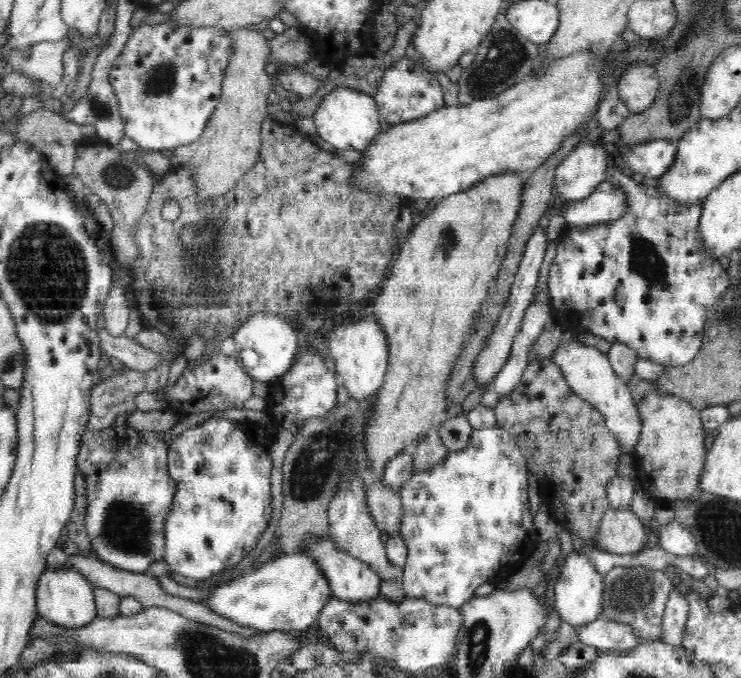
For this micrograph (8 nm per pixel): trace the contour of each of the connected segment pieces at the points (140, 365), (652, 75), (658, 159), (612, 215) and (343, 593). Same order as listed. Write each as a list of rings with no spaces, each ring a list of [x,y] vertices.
[[[106,329],[98,330],[98,341],[100,342],[100,350],[102,354],[106,354],[108,357],[114,356],[121,360],[125,367],[132,370],[138,370],[144,372],[144,370],[150,370],[150,368],[156,368],[160,362],[162,362],[162,353],[154,352],[148,348],[141,346],[136,340],[123,336],[112,336]]]
[[[642,64],[631,65],[617,80],[620,101],[631,113],[652,107],[660,86],[655,68]]]
[[[656,140],[619,148],[624,170],[629,175],[640,173],[642,178],[659,178],[676,160],[674,141]]]
[[[606,181],[588,199],[569,203],[562,208],[564,219],[571,227],[600,227],[603,223],[618,220],[627,209],[626,194]]]
[[[330,539],[311,541],[301,551],[316,560],[336,599],[358,603],[372,601],[380,595],[381,577],[374,570],[371,570],[368,564],[352,557],[349,553],[336,549],[336,545]]]

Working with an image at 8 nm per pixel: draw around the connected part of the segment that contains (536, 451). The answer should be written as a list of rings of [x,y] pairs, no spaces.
[[[552,358],[531,360],[524,369],[520,384],[505,398],[500,398],[493,408],[497,426],[516,437],[516,442],[527,462],[527,468],[539,478],[553,482],[549,505],[554,510],[558,523],[575,532],[582,540],[590,541],[597,536],[600,520],[610,507],[606,488],[611,478],[617,476],[620,464],[620,445],[606,428],[605,418],[589,402],[582,400],[568,386],[560,367]]]

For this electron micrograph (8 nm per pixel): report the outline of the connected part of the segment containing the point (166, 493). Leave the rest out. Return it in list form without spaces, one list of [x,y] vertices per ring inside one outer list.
[[[129,414],[120,415],[110,427],[102,430],[87,429],[80,441],[79,453],[77,456],[77,472],[80,473],[85,480],[87,488],[87,513],[85,516],[85,529],[92,544],[93,556],[104,563],[110,564],[112,567],[132,571],[135,573],[145,573],[153,562],[164,559],[165,554],[165,534],[164,534],[164,518],[168,514],[177,491],[177,482],[172,479],[168,472],[168,452],[169,444],[156,431],[136,431],[126,425],[126,419]]]

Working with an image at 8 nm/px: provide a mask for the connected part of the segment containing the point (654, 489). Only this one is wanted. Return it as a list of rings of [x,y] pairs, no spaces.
[[[638,375],[628,380],[628,387],[642,419],[640,440],[632,454],[640,474],[648,474],[651,481],[653,480],[653,484],[648,484],[650,496],[659,504],[682,499],[699,499],[699,477],[707,458],[704,448],[706,432],[702,426],[701,411],[680,397],[660,394],[652,381]]]

